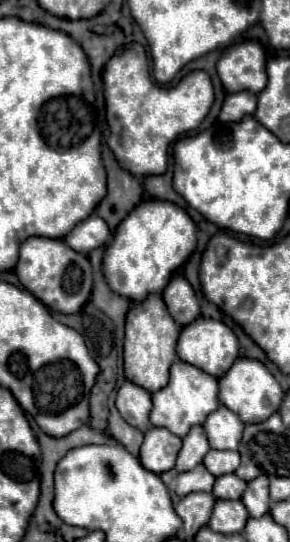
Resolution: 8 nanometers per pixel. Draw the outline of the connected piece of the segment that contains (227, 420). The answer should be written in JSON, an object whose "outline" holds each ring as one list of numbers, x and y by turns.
{"outline":[[220,405,214,413,208,415,204,423,204,431,208,435,212,449,238,449,238,443,242,439,244,423,234,415,228,407]]}

